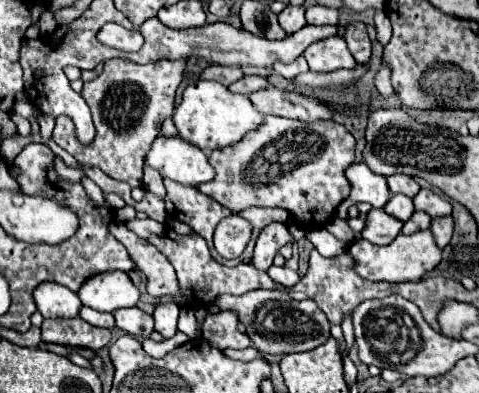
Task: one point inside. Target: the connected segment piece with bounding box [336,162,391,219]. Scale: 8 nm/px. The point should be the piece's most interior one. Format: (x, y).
(366, 186)

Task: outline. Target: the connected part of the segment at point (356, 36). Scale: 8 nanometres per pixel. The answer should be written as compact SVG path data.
M361 22L351 24L347 28L345 40L347 40L347 46L349 46L353 58L357 60L357 64L367 64L371 58L371 42L369 42L365 24L361 24Z

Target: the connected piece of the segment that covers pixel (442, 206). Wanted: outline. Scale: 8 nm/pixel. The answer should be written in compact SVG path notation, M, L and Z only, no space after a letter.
M419 190L419 194L413 198L415 202L415 210L423 210L427 212L431 218L437 218L437 216L447 216L451 214L451 202L439 198L437 194L433 194L431 190Z

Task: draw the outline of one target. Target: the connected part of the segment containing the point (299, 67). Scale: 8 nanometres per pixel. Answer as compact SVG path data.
M299 56L299 58L297 58L295 62L291 62L291 64L275 62L275 64L273 64L273 70L275 70L277 74L285 76L285 78L295 78L295 76L299 76L299 74L307 72L307 70L309 70L309 66L307 66L305 58L303 58L303 56Z

